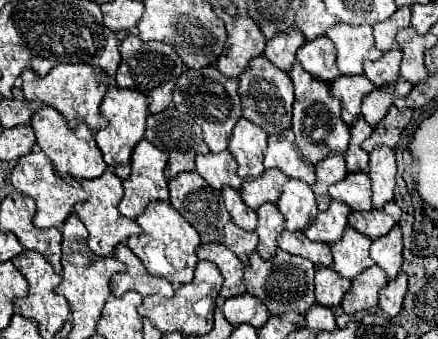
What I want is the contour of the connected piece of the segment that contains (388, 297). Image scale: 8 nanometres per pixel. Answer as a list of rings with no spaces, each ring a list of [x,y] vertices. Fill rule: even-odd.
[[[399,273],[397,279],[389,281],[387,287],[381,291],[379,295],[379,307],[381,311],[393,319],[399,315],[401,307],[403,307],[403,299],[405,299],[405,291],[407,291],[407,275]]]

